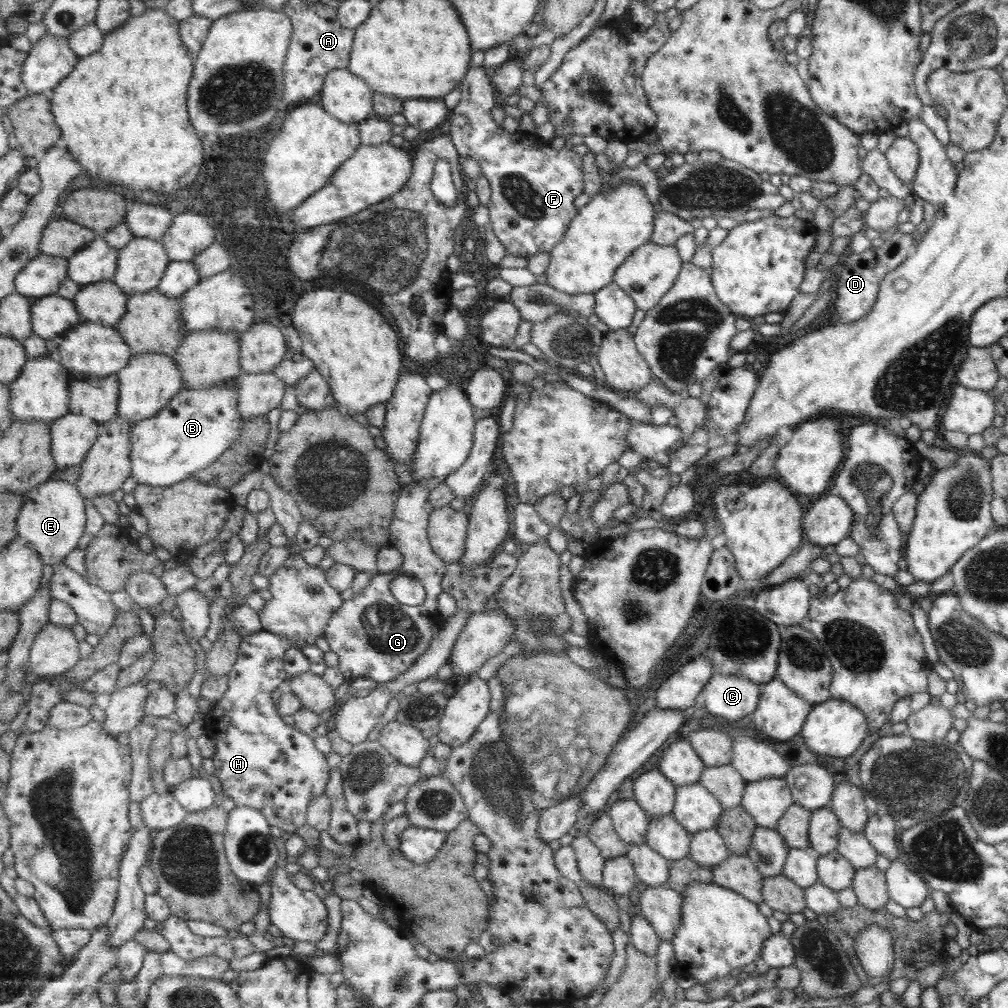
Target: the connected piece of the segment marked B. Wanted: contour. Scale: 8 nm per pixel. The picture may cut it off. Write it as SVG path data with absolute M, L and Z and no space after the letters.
M235 380L215 388L184 388L157 416L131 426L131 476L139 484L170 487L210 468L242 436L238 407Z

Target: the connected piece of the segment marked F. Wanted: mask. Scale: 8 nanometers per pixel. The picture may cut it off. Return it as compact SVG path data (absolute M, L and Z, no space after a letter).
M471 66L459 89L461 99L449 114L451 120L449 134L459 154L462 157L470 156L475 159L480 165L482 175L490 184L492 193L487 204L490 217L488 227L505 245L508 254L529 258L540 252L550 253L563 240L566 232L570 230L571 221L580 211L576 202L583 194L581 156L566 147L557 150L549 141L540 140L531 132L528 136L526 132L525 136L518 138L517 133L509 132L501 124L497 124L493 120L493 114L489 112L493 112L497 104L498 93L485 66Z

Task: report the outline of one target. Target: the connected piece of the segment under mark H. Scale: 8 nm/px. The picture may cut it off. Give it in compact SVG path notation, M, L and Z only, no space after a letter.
M259 631L254 635L244 637L243 642L240 646L240 651L236 660L236 664L233 670L228 674L230 684L226 695L222 699L215 701L213 708L203 718L206 725L206 733L208 738L214 742L216 752L211 756L214 762L214 776L217 777L221 782L224 790L233 797L237 807L251 807L259 809L270 821L271 826L277 826L283 831L293 833L307 825L307 811L311 802L314 798L323 796L327 790L330 782L330 771L332 770L331 765L328 763L327 757L316 747L314 736L310 736L301 732L298 728L285 724L283 718L281 718L280 710L278 706L273 704L273 692L277 689L281 689L286 684L287 672L283 670L285 666L285 658L287 656L287 650L291 650L294 647L294 642L291 639L286 639L286 636L278 635L274 632Z

